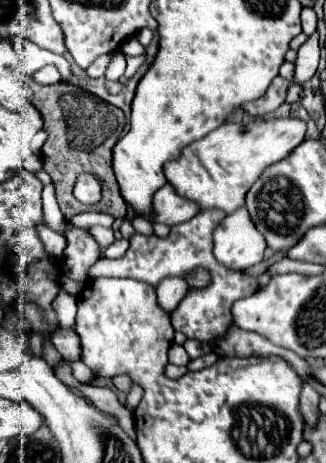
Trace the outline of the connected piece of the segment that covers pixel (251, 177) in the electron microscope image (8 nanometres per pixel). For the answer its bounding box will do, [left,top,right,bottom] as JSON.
[166,117,306,213]

